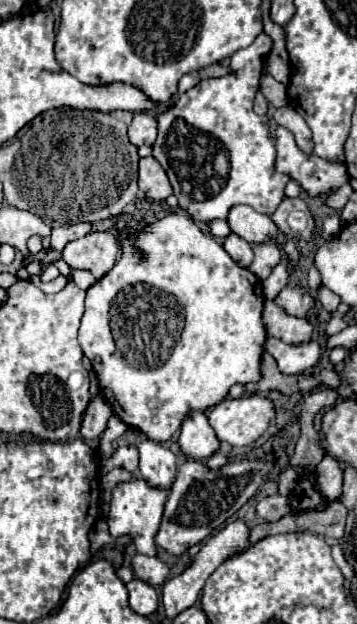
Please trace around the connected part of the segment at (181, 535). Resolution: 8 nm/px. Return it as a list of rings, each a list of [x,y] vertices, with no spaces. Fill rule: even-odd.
[[[272,456],[266,464],[260,462],[230,462],[220,470],[210,470],[206,464],[188,460],[180,466],[178,476],[168,492],[162,524],[156,534],[156,544],[168,554],[180,556],[190,546],[202,542],[218,526],[222,526],[260,486],[262,476],[272,468]]]

